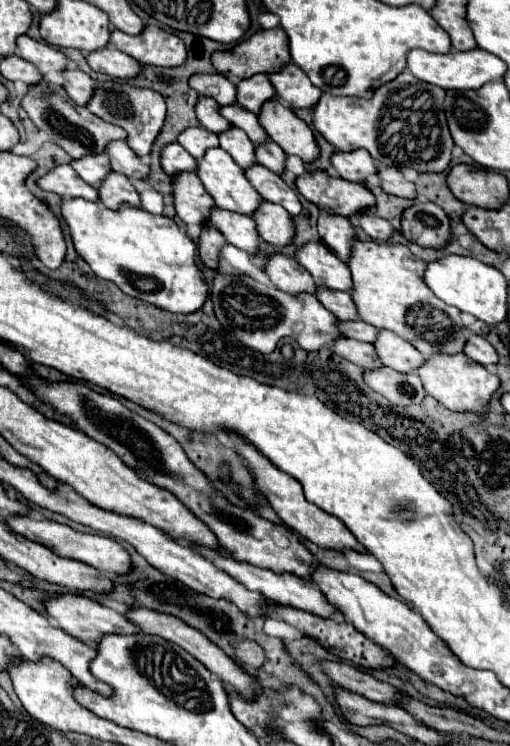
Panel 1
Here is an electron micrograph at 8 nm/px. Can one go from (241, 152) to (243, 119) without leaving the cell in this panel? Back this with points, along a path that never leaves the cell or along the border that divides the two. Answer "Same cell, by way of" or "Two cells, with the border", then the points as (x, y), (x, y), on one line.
Two cells, with the border (233, 126), (244, 131), (244, 133), (248, 135), (248, 137), (250, 138), (250, 141), (252, 141), (252, 143), (255, 143), (257, 146)

